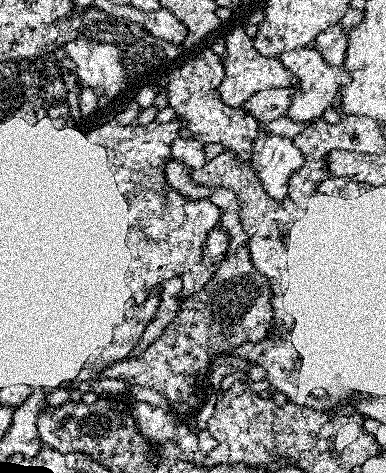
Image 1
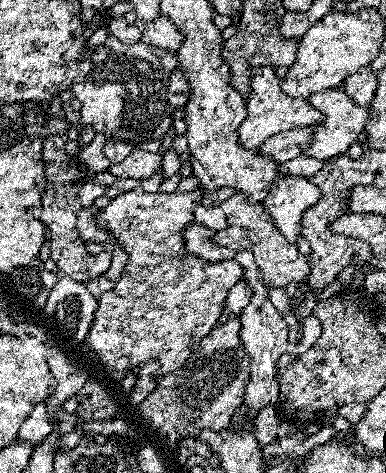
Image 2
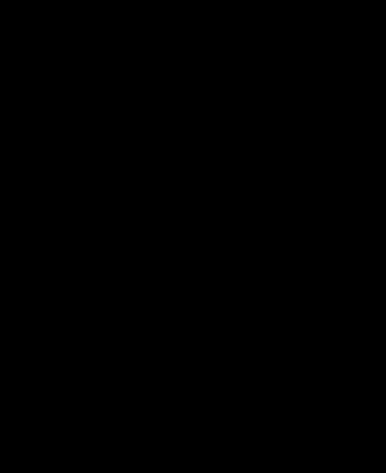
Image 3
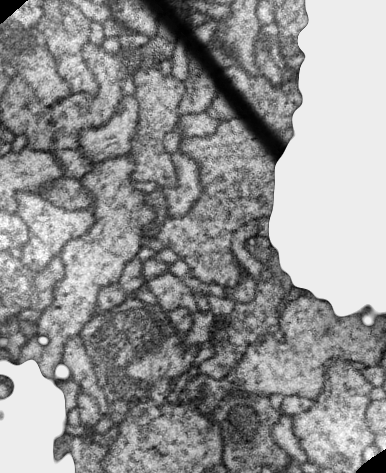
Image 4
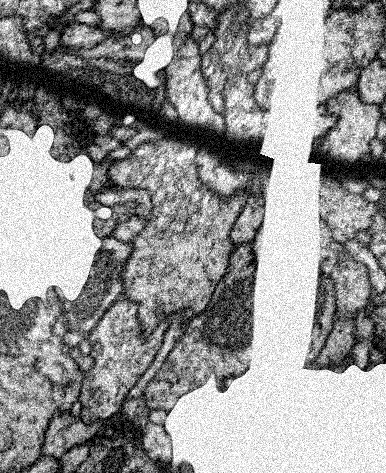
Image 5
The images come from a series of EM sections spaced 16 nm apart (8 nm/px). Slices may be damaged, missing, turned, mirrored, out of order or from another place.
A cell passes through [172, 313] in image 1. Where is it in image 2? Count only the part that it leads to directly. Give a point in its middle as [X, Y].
[147, 382]

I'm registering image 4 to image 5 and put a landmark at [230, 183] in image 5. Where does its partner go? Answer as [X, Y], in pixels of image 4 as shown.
[186, 163]

